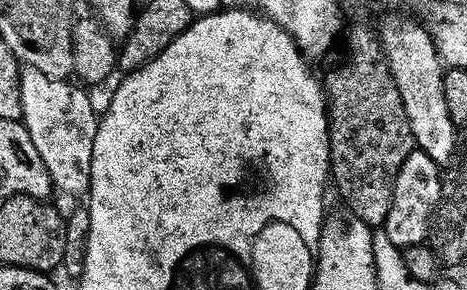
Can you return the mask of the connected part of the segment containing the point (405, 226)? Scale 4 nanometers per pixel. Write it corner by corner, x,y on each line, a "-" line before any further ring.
417,149
406,157
406,165
402,165
402,173
398,173
398,185
394,185
394,205
390,209
390,217
386,217
382,228
396,247
422,247
429,242
434,220
446,195
446,179
440,175
443,175
442,169
426,152

